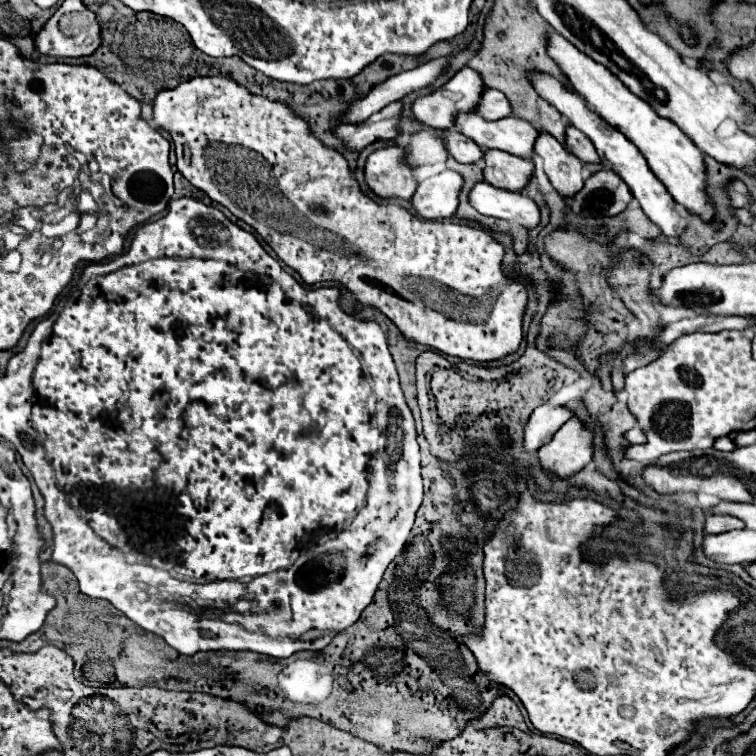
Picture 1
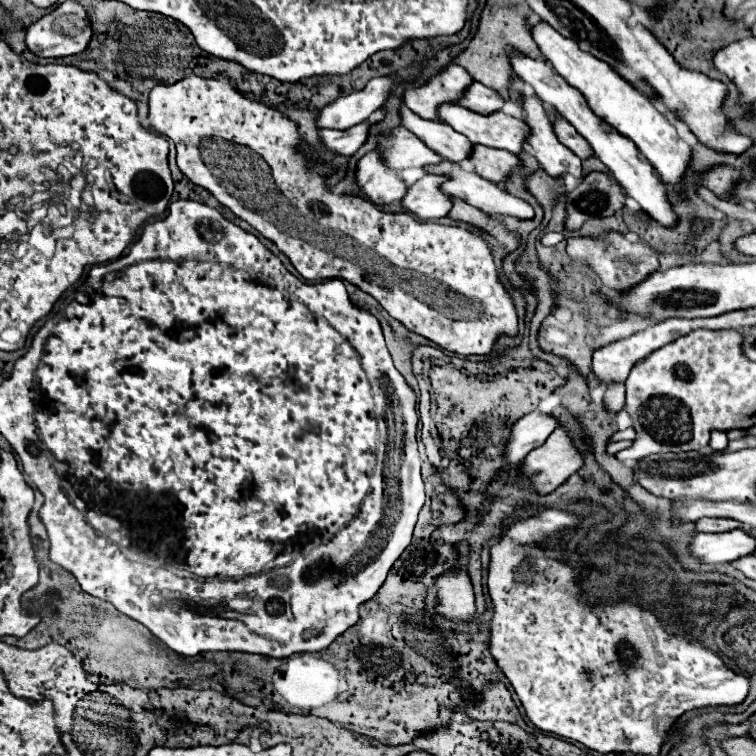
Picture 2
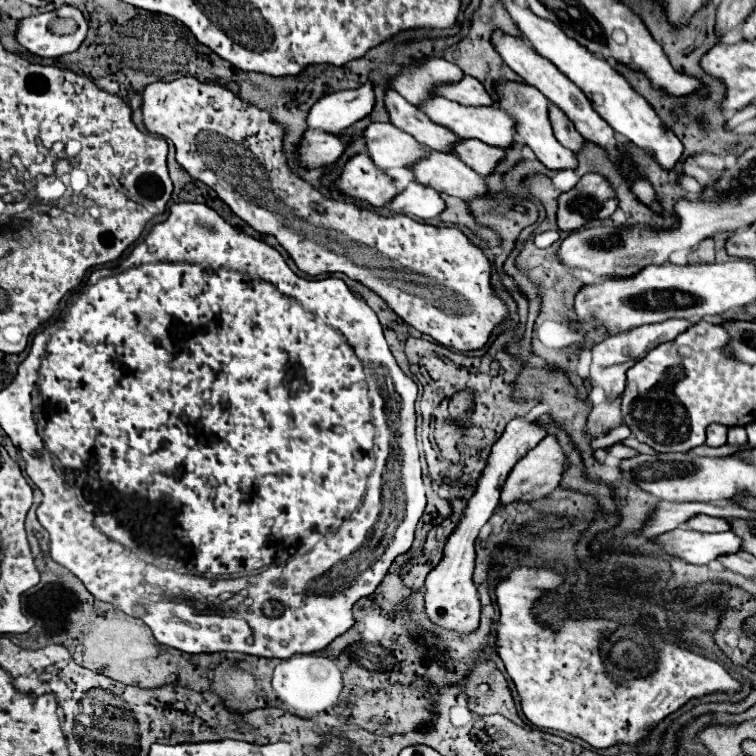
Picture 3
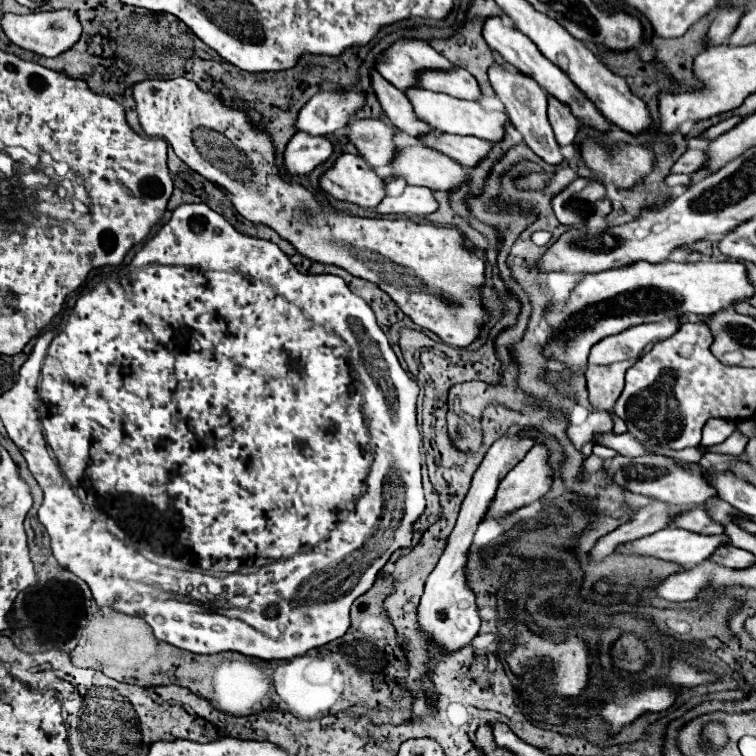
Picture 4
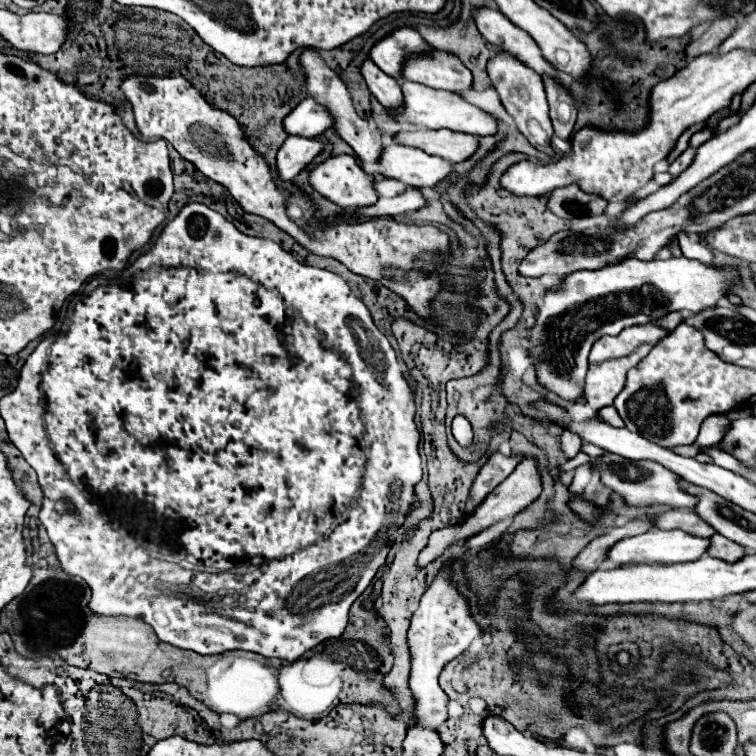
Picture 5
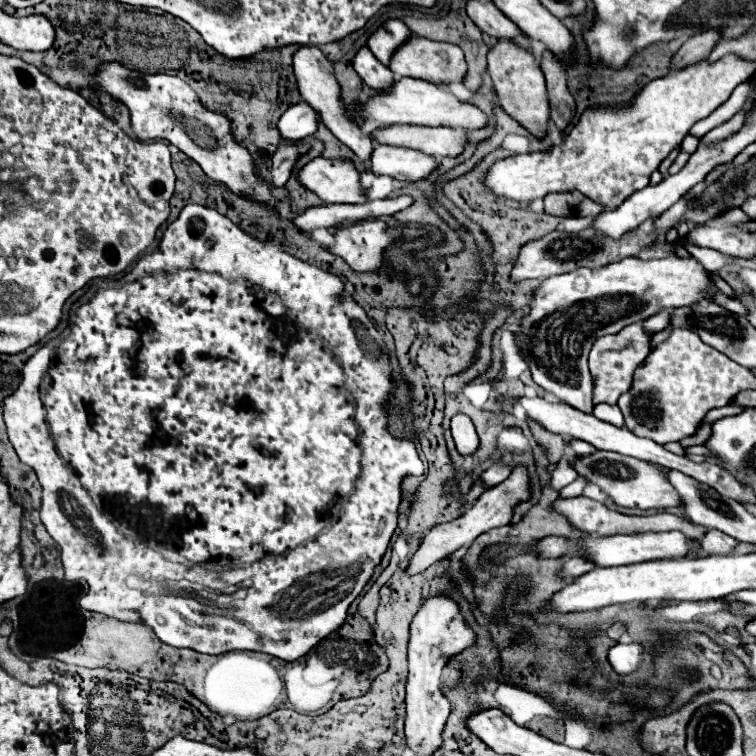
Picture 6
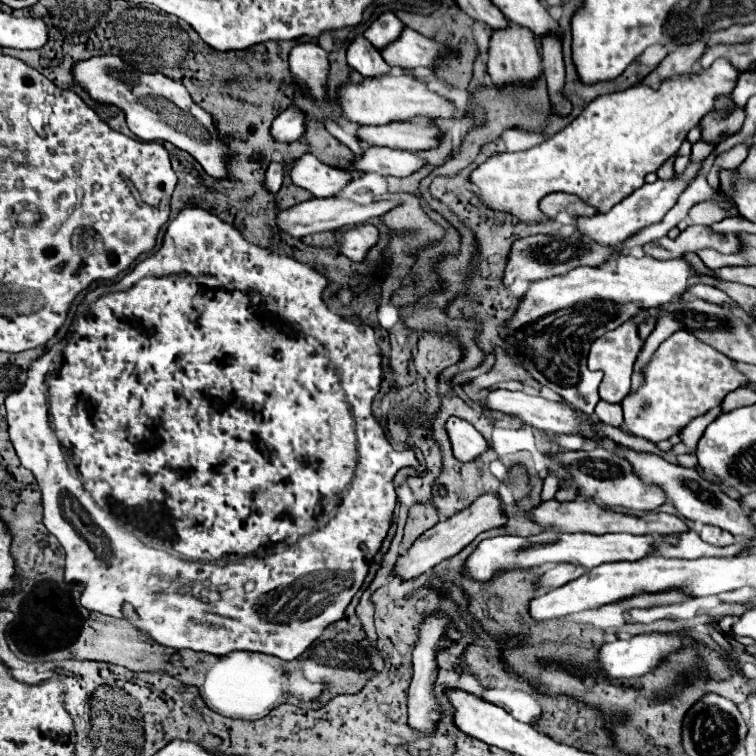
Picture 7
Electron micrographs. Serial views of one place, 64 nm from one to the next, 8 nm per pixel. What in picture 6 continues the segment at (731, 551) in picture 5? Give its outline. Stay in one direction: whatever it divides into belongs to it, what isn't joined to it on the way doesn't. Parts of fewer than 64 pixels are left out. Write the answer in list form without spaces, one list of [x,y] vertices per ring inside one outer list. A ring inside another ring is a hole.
[[[706,530],[706,534],[702,536],[702,548],[706,554],[728,554],[734,546],[736,540],[732,540],[732,536],[724,536],[718,530]]]

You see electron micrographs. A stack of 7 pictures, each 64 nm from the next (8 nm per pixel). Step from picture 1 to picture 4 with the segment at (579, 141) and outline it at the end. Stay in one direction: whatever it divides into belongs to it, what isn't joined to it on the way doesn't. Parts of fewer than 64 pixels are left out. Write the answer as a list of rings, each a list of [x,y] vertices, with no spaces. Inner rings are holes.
[[[548,98],[548,118],[554,128],[558,144],[574,144],[574,136],[578,130],[576,116],[572,116],[572,110],[568,110],[568,104],[560,104],[560,100]]]

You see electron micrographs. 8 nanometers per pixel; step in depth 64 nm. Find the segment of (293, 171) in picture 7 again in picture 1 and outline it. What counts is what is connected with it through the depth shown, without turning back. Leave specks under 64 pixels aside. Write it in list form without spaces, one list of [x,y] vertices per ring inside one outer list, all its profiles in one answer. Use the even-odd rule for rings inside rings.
[[[390,146],[372,152],[364,164],[364,180],[368,188],[382,200],[408,200],[416,190],[416,180],[404,164],[404,148]]]

